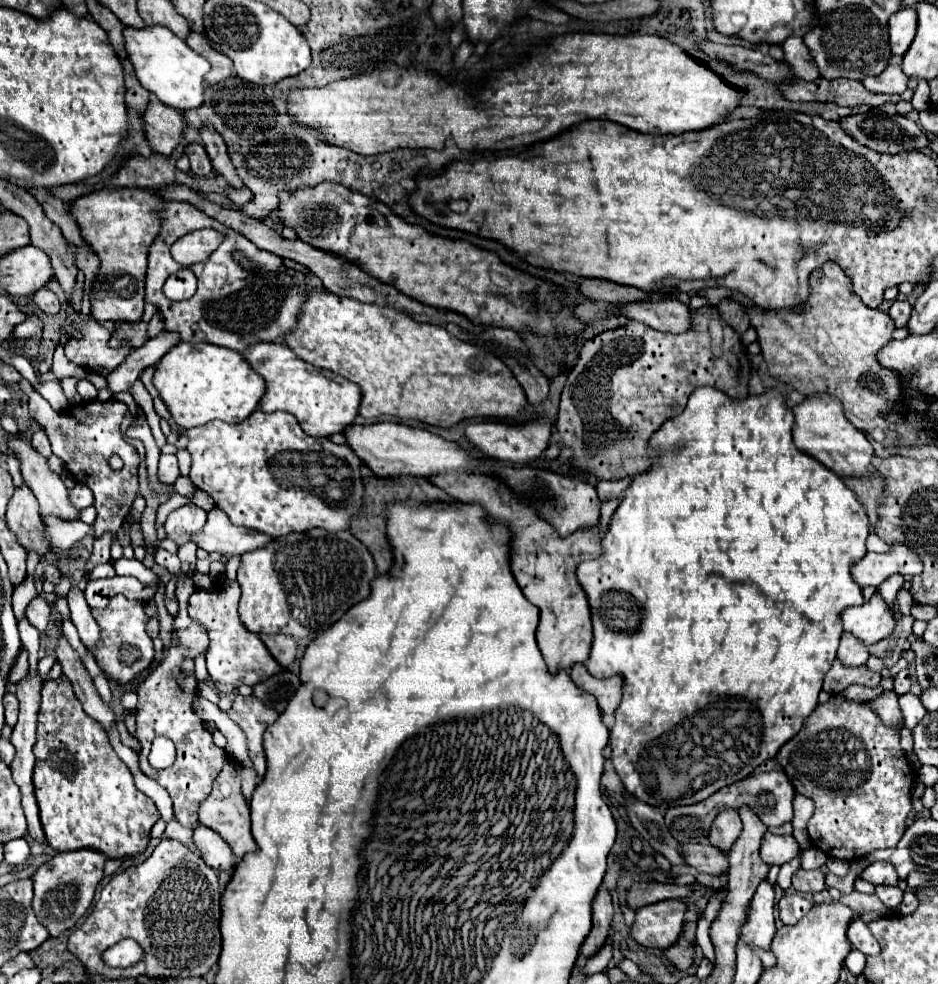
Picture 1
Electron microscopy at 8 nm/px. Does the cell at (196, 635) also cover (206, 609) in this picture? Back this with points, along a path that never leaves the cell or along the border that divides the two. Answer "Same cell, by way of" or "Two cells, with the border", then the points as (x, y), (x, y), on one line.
Two cells, with the border (193, 622), (198, 622), (199, 624), (204, 626), (204, 628), (206, 628), (208, 631), (209, 647), (208, 652), (206, 654)

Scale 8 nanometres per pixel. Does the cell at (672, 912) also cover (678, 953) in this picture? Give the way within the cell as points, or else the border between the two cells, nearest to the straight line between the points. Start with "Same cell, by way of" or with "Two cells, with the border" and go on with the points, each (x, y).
Two cells, with the border (665, 950), (668, 950), (680, 938), (680, 935), (682, 934), (684, 928), (685, 914), (689, 911)

